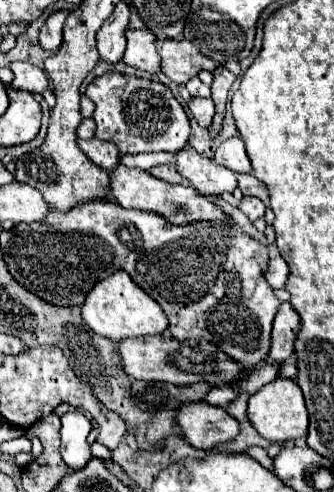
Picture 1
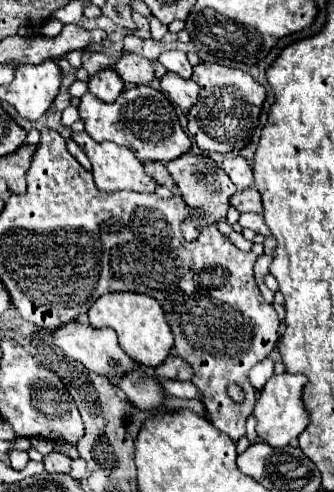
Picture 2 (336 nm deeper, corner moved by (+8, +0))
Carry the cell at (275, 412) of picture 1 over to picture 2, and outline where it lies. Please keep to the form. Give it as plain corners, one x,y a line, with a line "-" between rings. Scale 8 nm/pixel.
288,372
282,376
272,376
266,382
266,386
260,390
260,398
254,408
254,416
258,420
256,432
258,432
260,440
264,440
270,446
282,448
282,446
288,446
290,440
294,440
302,434
302,430
308,426
308,416
300,402
304,384
306,384
306,380
302,378
302,374
288,374

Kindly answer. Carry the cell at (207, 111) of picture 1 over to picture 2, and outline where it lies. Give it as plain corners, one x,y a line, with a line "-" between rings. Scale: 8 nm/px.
166,72
160,80
160,86
162,86
162,92
168,98
172,98
184,112
188,112
196,104
200,86
194,80
184,80
174,72

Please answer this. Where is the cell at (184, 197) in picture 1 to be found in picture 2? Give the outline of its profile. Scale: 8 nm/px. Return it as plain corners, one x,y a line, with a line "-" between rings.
86,132
72,134
72,140
86,152
86,156
92,162
92,174
96,180
96,186
104,192
116,192
116,190
136,190
136,192
154,192
156,182
144,174
142,162
128,150
110,142
94,142

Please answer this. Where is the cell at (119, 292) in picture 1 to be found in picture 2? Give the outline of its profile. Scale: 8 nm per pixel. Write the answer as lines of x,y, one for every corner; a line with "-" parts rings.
108,292
100,296
94,306
88,310
90,324
94,328
114,328
118,338
120,338
120,348
138,364
146,368
156,368
160,366
172,350
174,336
170,332
170,326
164,318
164,310
160,304
146,296
146,294
136,294
136,292

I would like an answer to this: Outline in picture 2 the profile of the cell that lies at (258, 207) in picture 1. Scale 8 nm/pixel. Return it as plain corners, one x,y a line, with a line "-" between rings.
242,214
238,224
240,224
242,228
250,228
252,232
262,234
262,236
266,236
266,238
270,236
270,230
268,230
268,226
266,226
264,218
262,218
262,216
258,216
258,214

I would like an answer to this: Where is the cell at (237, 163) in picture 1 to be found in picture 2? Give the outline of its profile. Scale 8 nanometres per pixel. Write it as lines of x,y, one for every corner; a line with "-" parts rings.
226,158
222,162
224,172
230,176
230,180
238,186
238,190
246,190
254,184
254,174
252,174
252,164
244,158

